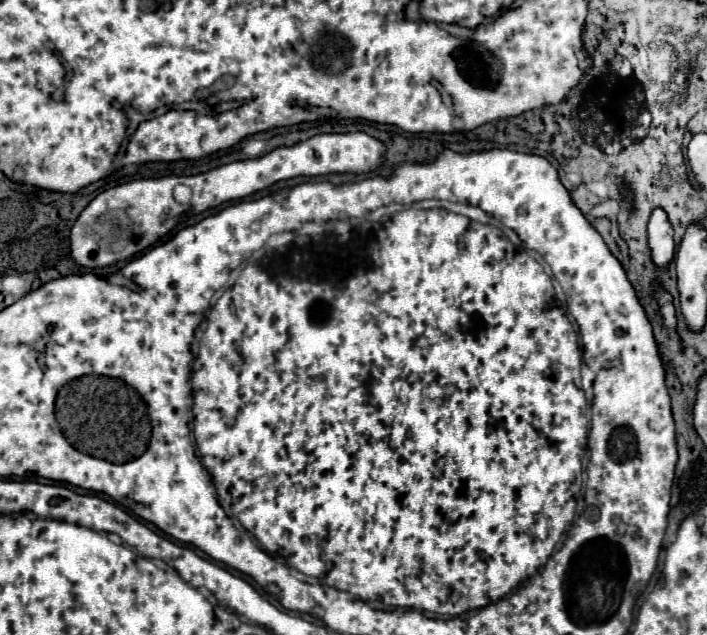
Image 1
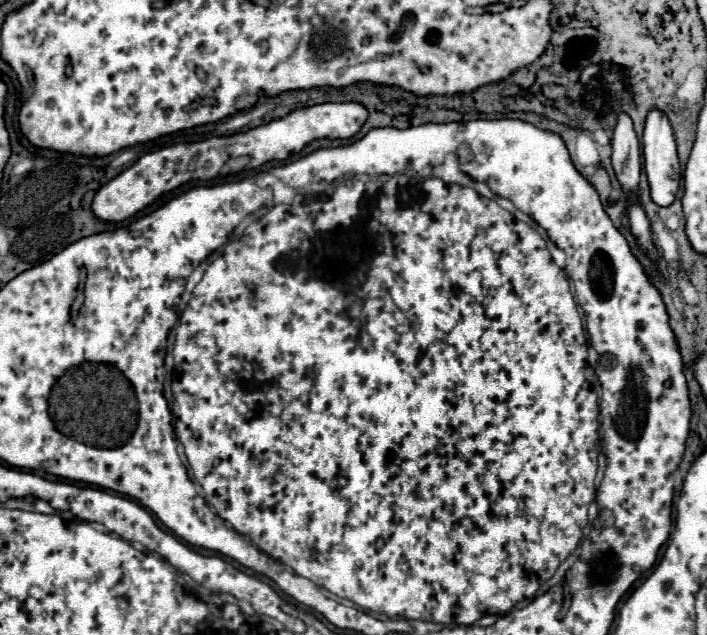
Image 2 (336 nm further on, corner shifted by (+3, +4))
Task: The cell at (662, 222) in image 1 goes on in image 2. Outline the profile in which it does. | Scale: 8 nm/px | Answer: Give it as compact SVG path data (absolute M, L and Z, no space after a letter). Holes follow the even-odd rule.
M653 108L645 118L645 130L643 130L643 158L645 158L645 172L651 186L651 198L659 206L669 206L675 200L679 180L681 180L681 168L677 158L677 144L673 136L673 128L669 124L669 118Z

